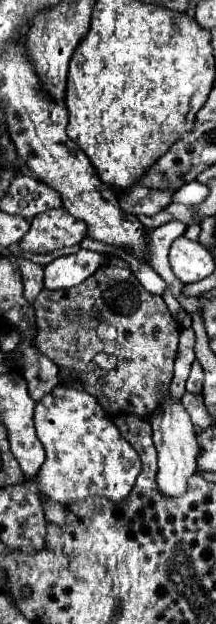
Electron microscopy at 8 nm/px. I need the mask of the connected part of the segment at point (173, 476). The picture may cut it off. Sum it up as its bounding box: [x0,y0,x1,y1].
[151,393,199,497]

